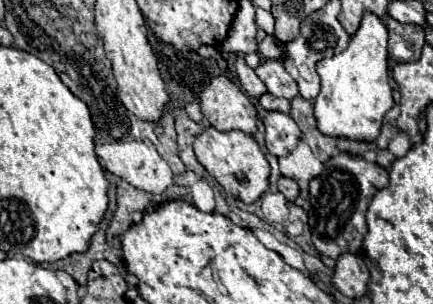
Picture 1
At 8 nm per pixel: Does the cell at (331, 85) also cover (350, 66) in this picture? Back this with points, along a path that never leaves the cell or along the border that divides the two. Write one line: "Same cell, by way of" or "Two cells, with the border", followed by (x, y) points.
Same cell, by way of (335, 85)

